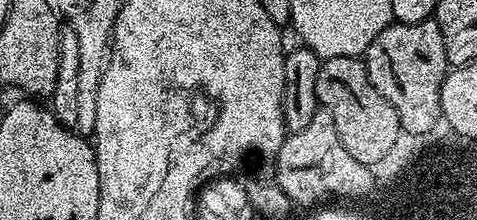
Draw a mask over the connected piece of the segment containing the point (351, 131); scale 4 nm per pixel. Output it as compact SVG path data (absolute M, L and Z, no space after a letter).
M330 57L323 60L318 69L316 101L330 113L330 117L334 117L334 129L342 141L342 149L346 149L354 161L362 161L366 145L372 145L372 133L366 133L366 127L378 127L378 121L384 119L392 119L392 129L399 126L394 125L399 123L398 113L371 84L367 66L360 57Z

